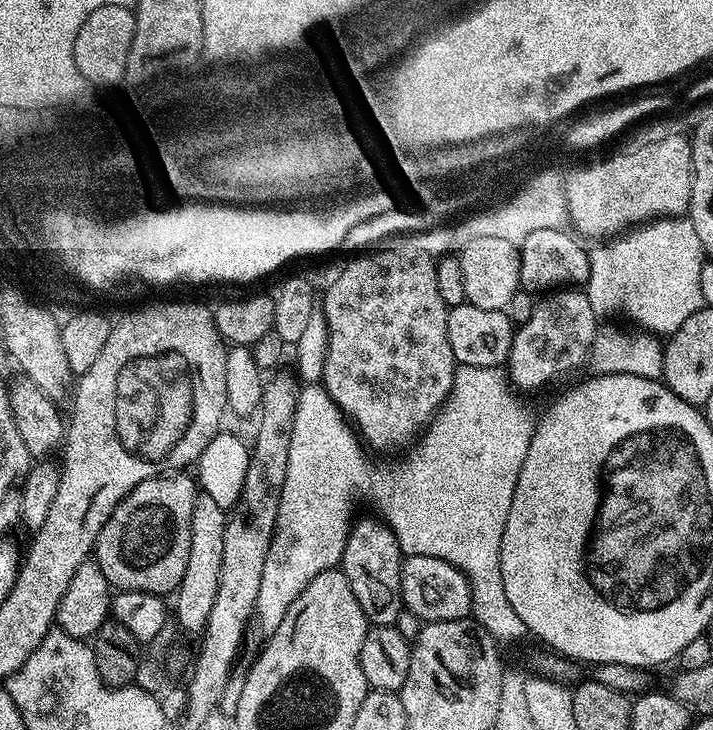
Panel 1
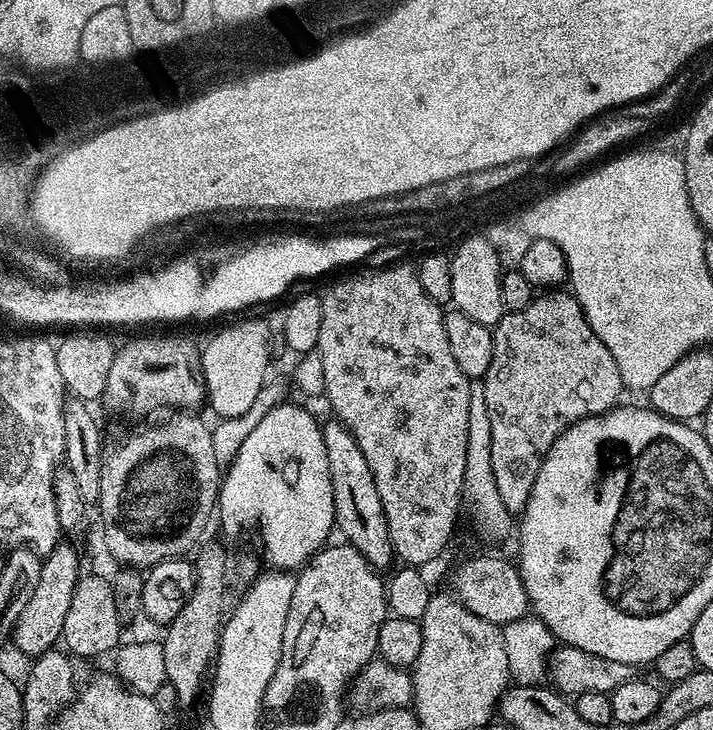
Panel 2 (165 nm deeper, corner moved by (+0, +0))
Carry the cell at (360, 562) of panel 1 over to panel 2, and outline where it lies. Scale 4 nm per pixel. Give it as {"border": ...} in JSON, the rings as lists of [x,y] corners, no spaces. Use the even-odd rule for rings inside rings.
{"border":[[[335,418],[323,421],[322,442],[326,442],[326,454],[334,486],[335,527],[344,531],[343,539],[357,548],[373,568],[384,570],[384,567],[394,560],[394,553],[386,526],[386,514],[382,510],[382,498],[378,498],[374,474],[370,474],[370,466],[366,466],[366,454],[362,454],[348,427]]]}

